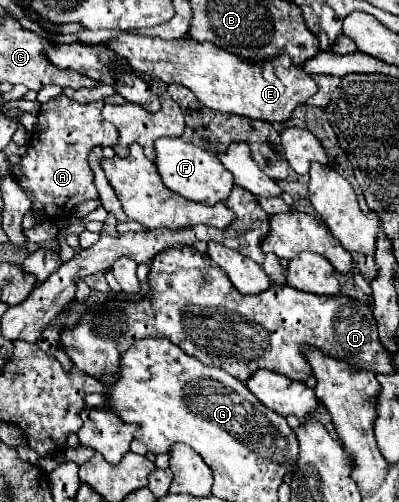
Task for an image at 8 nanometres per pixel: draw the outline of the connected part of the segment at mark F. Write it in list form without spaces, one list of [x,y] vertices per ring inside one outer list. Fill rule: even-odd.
[[[168,137],[156,139],[154,149],[156,149],[154,165],[156,165],[158,175],[162,177],[164,185],[170,191],[176,191],[190,201],[200,201],[206,205],[216,205],[218,201],[228,199],[228,195],[234,187],[234,177],[232,177],[232,173],[228,173],[228,169],[220,163],[220,159],[216,155],[212,155],[196,145],[190,145],[182,139],[168,139]]]

